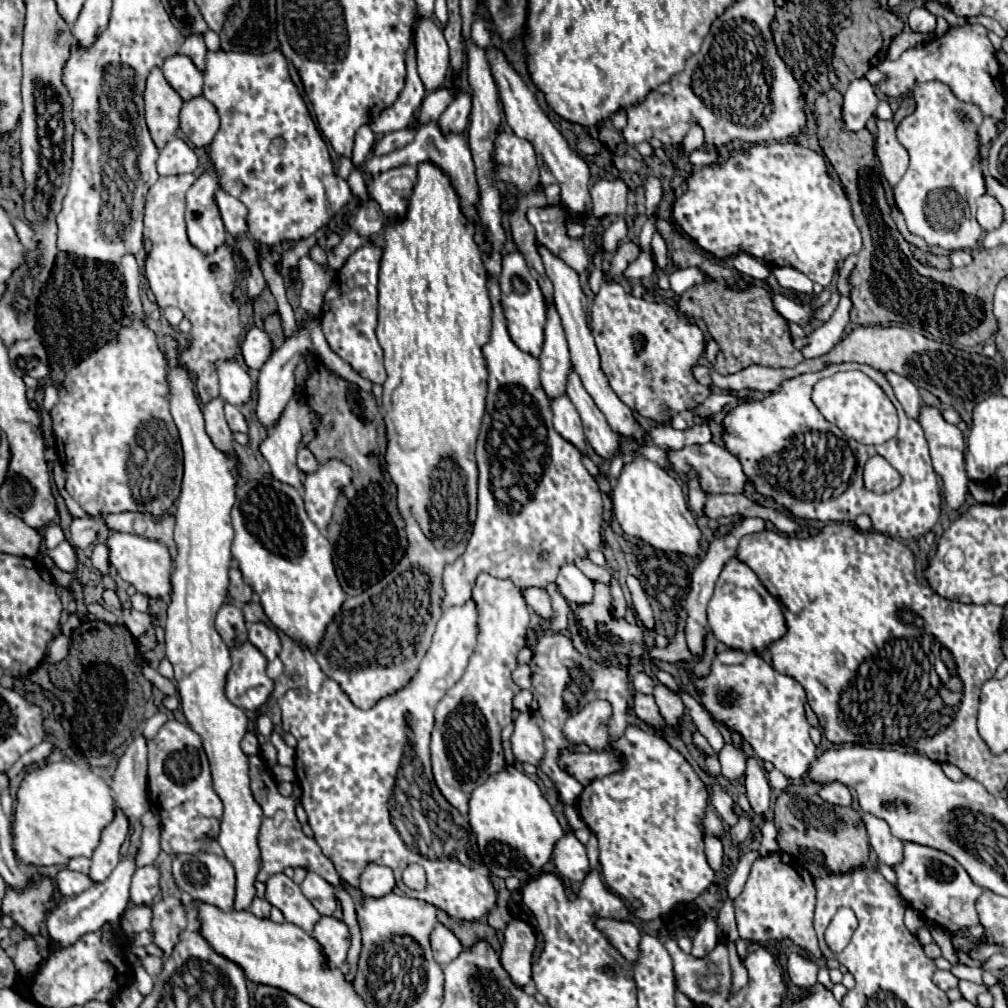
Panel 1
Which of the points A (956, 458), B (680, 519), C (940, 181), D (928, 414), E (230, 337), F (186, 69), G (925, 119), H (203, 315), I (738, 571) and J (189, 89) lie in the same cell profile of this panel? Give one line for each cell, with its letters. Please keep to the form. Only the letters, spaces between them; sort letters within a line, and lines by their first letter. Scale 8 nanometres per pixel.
A D
B
C G
E H
F J
I

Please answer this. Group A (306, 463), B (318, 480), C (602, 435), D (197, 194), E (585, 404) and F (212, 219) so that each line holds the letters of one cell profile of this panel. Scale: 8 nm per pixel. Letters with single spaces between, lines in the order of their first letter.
A
B
C E
D F

